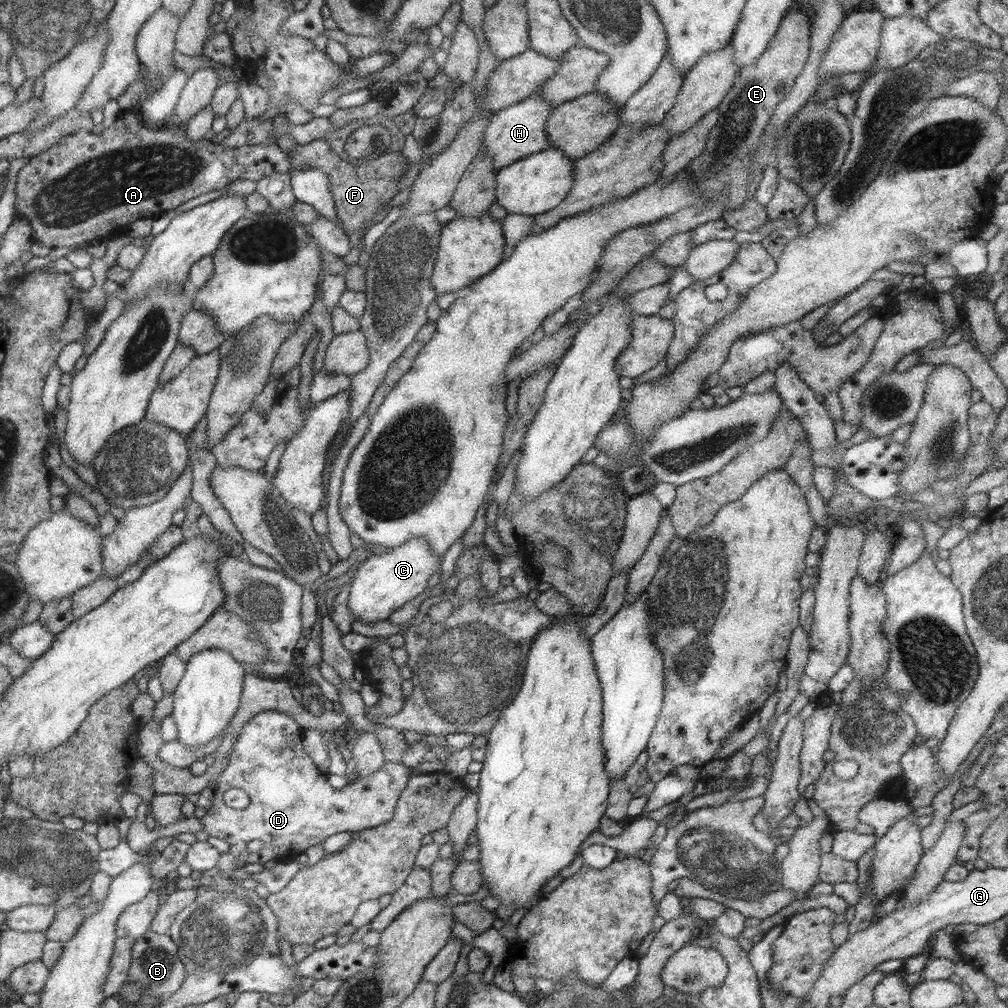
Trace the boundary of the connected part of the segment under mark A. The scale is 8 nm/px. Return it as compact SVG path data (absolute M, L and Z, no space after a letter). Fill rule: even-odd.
M134 109L122 110L115 122L105 127L99 135L81 129L61 137L56 145L29 158L18 171L15 183L14 217L25 219L33 231L34 242L52 248L61 246L82 246L95 238L111 236L112 230L128 226L137 219L154 217L177 208L186 200L199 194L220 189L227 182L239 179L257 181L271 173L287 173L290 170L289 156L277 145L276 140L283 135L294 138L296 144L305 144L315 139L325 139L331 150L343 160L350 160L344 152L344 144L349 135L360 126L369 123L366 119L355 119L341 128L331 128L327 117L313 117L305 124L293 125L284 115L273 120L276 136L271 144L259 146L251 144L239 148L223 148L220 143L211 142L210 135L192 141L186 133L185 125L173 122L149 124L142 121Z

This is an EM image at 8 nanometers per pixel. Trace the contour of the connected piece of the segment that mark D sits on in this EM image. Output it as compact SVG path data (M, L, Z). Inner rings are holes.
M276 710L258 712L241 727L240 734L235 740L232 752L230 752L227 766L223 772L219 774L219 778L216 780L217 784L214 789L213 802L209 809L206 810L205 814L199 818L201 825L203 825L203 832L206 832L208 836L221 838L221 840L229 843L229 849L226 852L221 853L217 859L216 865L217 870L219 871L217 878L222 877L223 879L231 880L231 872L236 869L235 865L238 860L242 860L244 864L253 864L256 862L259 864L269 865L277 860L290 858L302 859L303 851L306 848L309 848L309 846L313 846L314 844L322 843L323 840L325 840L326 837L331 836L331 834L337 834L337 832L363 831L365 828L377 827L385 822L389 823L389 820L393 817L395 803L397 803L397 799L399 799L399 795L401 795L401 791L405 789L407 779L409 779L409 771L407 767L403 766L401 763L396 764L383 762L383 765L377 769L377 771L373 772L373 775L369 775L365 778L352 778L346 786L341 788L341 790L335 790L335 788L331 788L331 786L327 783L327 774L323 774L323 772L315 768L313 762L309 759L309 756L307 756L301 748L302 732L303 728L301 728L290 716L283 714L282 712L277 712ZM231 788L243 790L243 792L247 794L247 798L249 798L249 805L247 805L247 808L244 810L233 810L223 804L223 792L225 792L225 790L230 790Z

